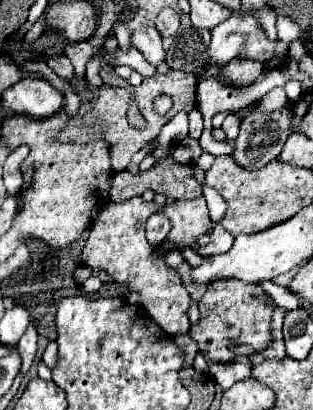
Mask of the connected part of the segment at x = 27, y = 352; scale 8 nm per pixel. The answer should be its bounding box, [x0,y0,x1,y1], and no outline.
[18,323,38,373]

